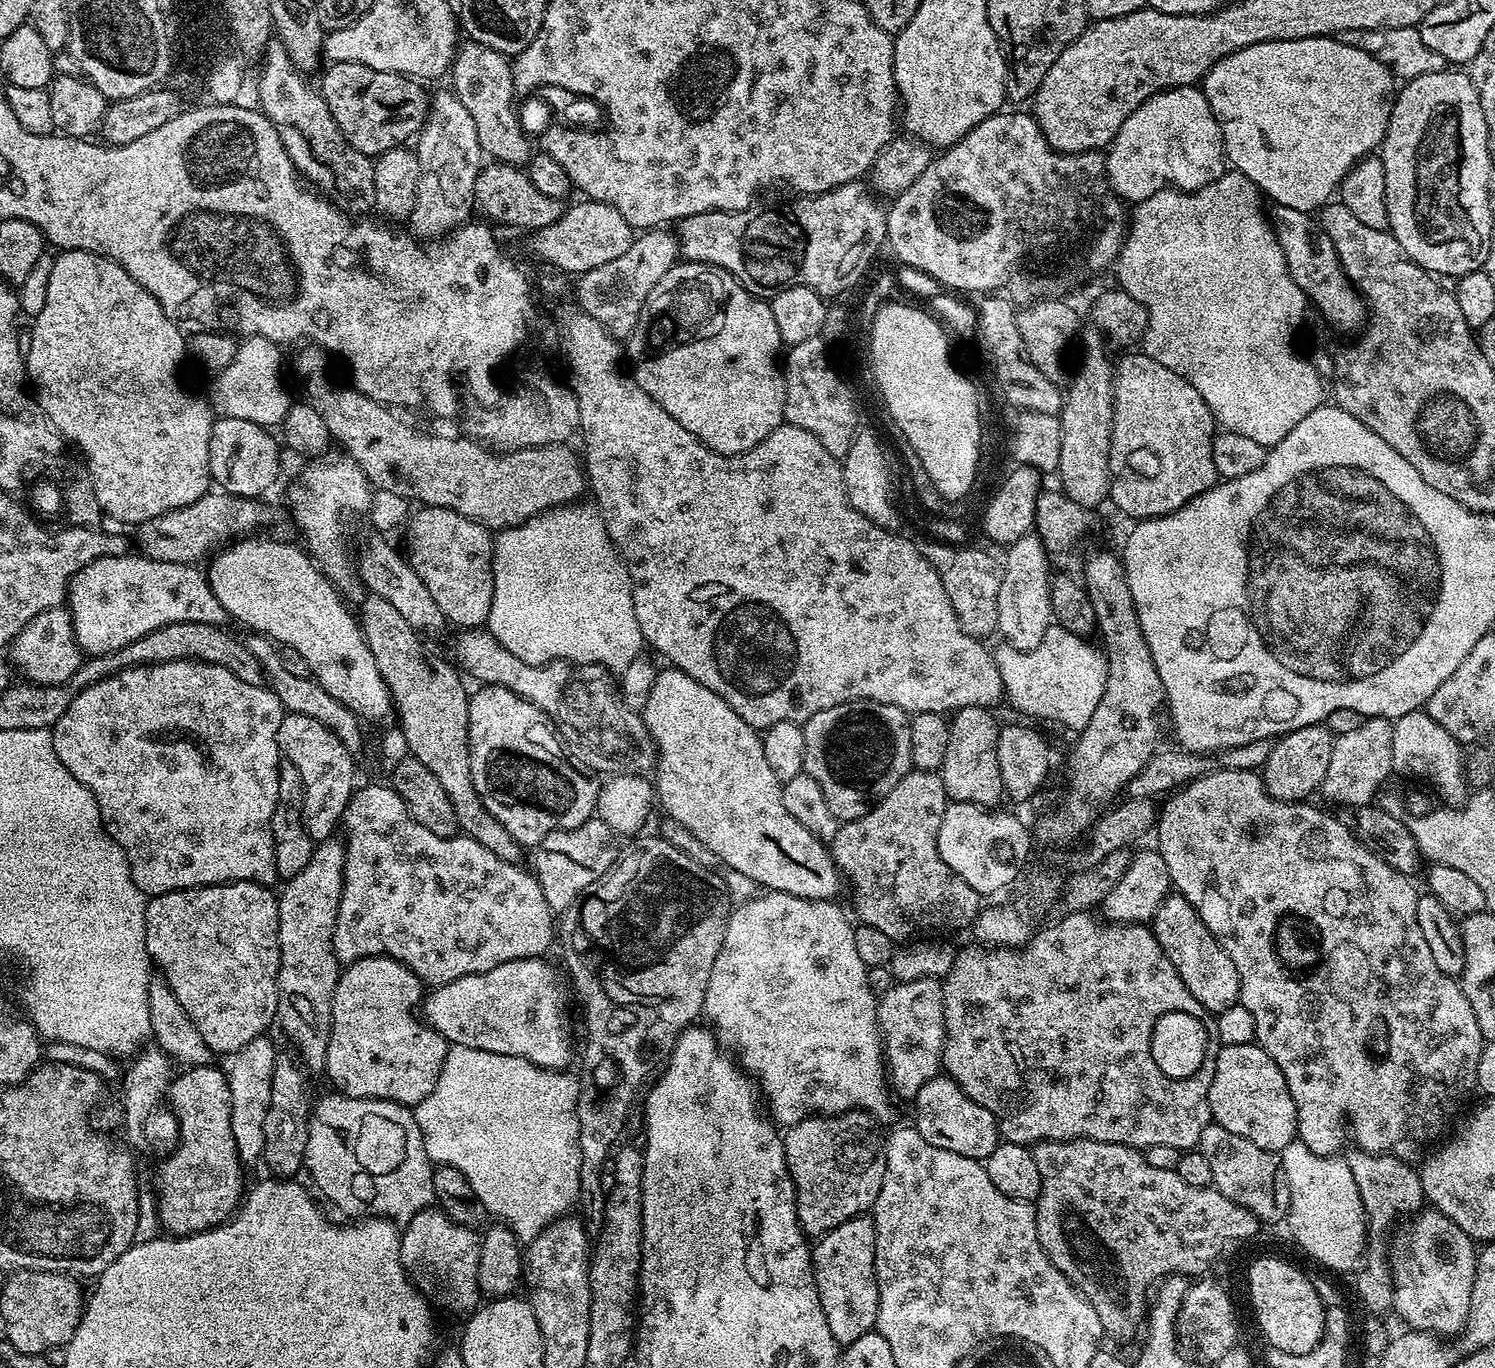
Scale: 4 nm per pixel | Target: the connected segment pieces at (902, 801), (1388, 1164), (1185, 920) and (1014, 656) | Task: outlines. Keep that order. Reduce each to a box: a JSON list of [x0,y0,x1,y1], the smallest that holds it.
[[830,770,981,942],[1346,1150,1425,1236],[1150,894,1240,1014],[994,626,1108,730]]

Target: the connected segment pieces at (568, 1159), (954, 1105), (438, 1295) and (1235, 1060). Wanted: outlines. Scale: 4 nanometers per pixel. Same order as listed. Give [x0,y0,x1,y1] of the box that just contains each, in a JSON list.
[[414,1044,582,1246],[914,1075,998,1161],[400,1206,482,1314],[1208,1042,1297,1154]]

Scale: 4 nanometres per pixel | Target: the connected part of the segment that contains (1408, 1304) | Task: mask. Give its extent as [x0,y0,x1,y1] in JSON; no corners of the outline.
[1390,1208,1478,1338]

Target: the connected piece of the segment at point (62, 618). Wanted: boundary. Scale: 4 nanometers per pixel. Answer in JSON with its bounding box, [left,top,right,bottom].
[10,607,82,684]

